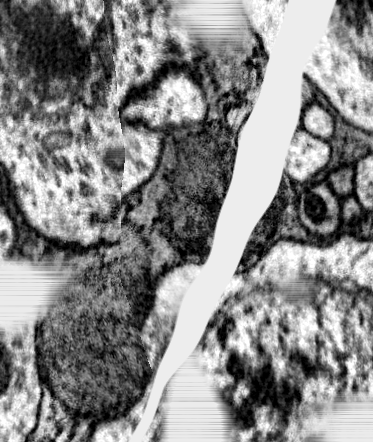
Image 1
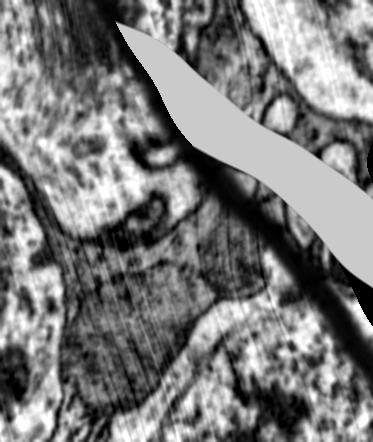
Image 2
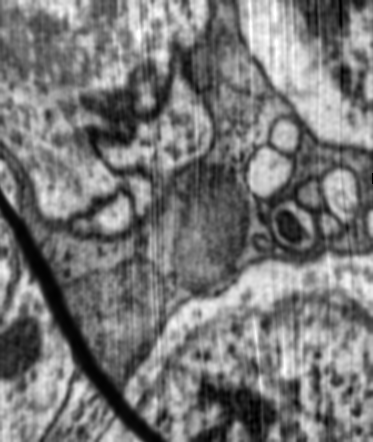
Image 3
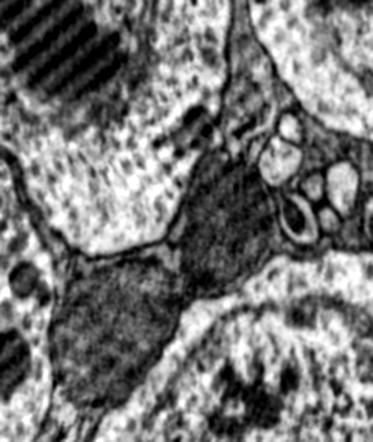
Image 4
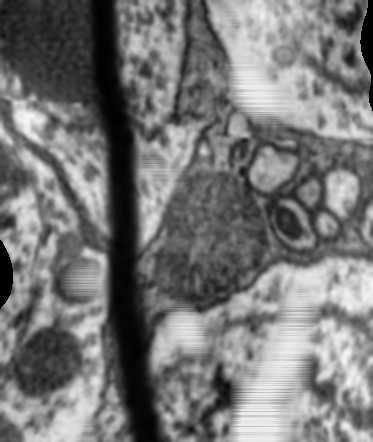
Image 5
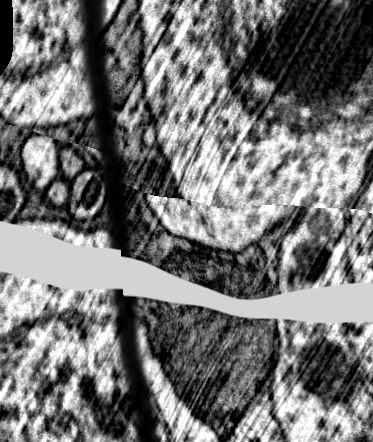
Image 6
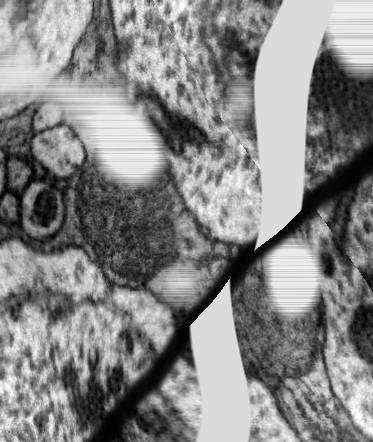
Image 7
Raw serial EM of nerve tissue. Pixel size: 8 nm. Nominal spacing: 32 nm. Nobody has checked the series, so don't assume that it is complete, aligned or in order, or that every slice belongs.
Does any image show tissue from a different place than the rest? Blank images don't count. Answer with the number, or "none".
none

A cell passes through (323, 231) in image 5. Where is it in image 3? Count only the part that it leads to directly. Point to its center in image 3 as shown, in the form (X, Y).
(330, 228)

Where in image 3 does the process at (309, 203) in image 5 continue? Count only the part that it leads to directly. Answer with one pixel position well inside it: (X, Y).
(310, 194)

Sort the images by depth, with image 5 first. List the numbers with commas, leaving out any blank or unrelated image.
5, 6, 4, 7, 1, 2, 3

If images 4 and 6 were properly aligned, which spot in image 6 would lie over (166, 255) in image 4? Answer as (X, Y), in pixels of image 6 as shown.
(163, 241)

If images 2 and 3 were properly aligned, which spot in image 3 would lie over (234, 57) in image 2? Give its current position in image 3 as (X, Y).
(234, 79)

